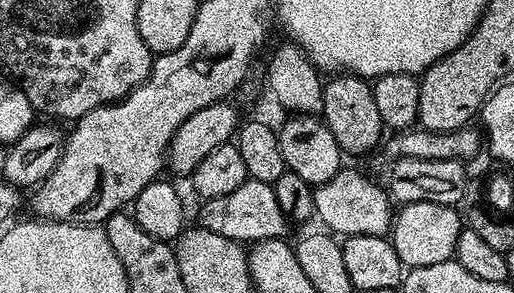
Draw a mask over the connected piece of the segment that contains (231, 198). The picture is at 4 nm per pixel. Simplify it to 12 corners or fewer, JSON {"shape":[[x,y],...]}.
{"shape":[[248,178],[198,226],[244,245],[288,234],[274,186]]}

